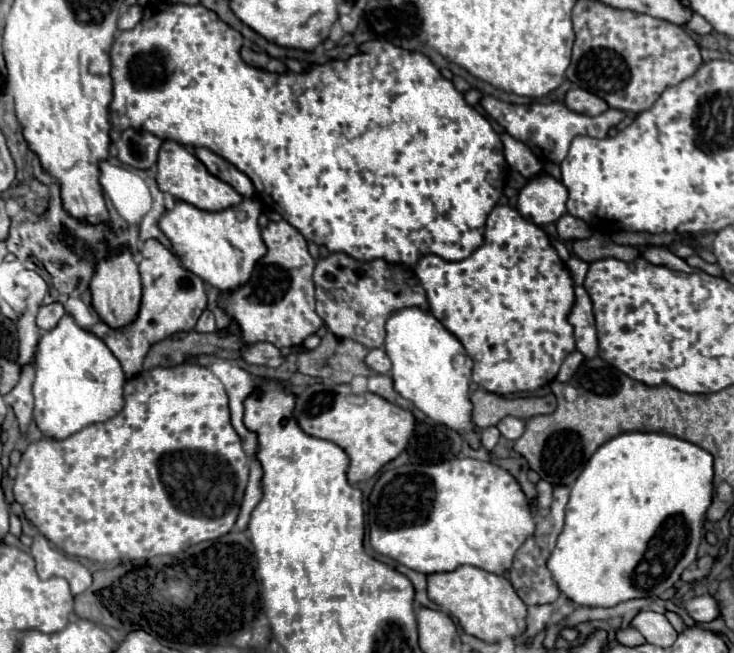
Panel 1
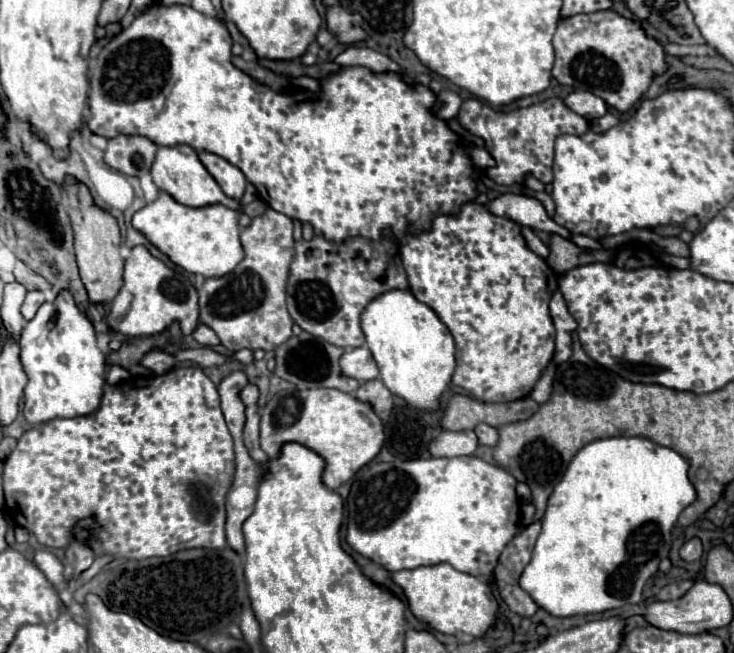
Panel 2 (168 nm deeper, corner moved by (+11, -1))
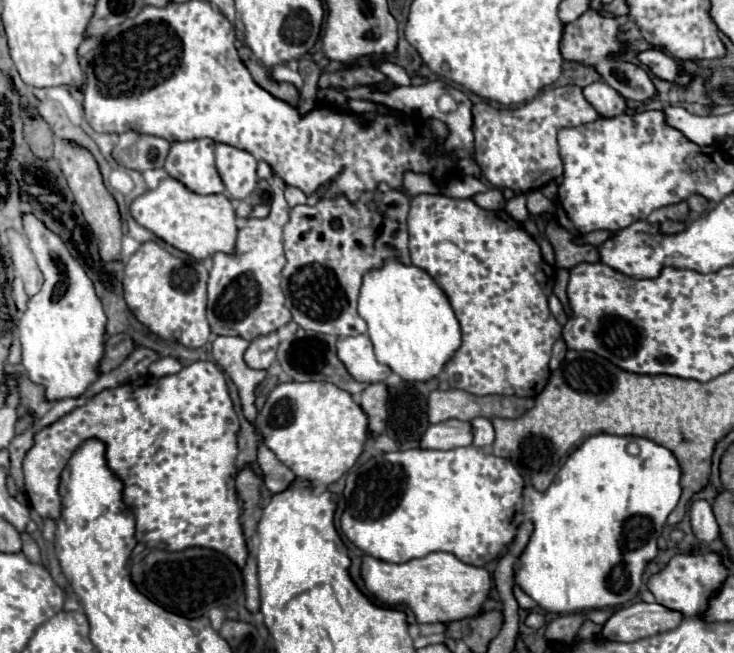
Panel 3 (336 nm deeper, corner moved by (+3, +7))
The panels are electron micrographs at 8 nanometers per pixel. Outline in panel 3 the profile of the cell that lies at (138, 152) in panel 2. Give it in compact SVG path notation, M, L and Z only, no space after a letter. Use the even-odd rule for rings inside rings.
M124 132L120 134L112 156L120 166L144 172L152 168L162 168L168 150L170 142L164 138L138 132Z

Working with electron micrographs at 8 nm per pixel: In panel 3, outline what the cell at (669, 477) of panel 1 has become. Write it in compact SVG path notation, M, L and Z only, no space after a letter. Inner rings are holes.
M612 434L590 436L568 456L546 492L530 490L530 486L524 490L524 508L528 510L534 530L520 554L514 582L550 614L630 604L638 594L646 564L658 552L656 540L662 534L666 518L678 504L682 492L680 474L680 464L674 454L646 438Z

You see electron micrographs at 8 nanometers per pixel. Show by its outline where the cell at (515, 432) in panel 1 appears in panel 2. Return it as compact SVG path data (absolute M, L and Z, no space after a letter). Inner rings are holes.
M478 424L474 428L474 432L478 434L478 440L480 444L486 444L486 446L496 446L498 444L498 430L488 426L488 424Z

